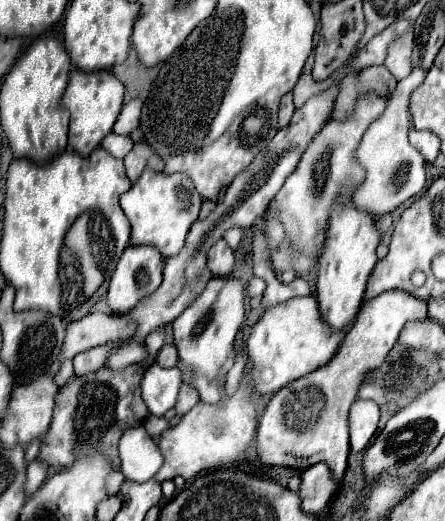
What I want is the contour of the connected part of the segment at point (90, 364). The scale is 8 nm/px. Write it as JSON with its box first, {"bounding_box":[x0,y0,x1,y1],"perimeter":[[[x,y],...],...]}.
{"bounding_box":[73,340,127,376],"perimeter":[[[127,340],[123,342],[109,342],[109,344],[103,344],[103,346],[97,346],[97,348],[91,348],[87,352],[81,352],[73,358],[73,366],[75,366],[75,374],[79,376],[85,376],[87,372],[93,372],[93,370],[99,370],[107,364],[107,352],[111,352],[111,348],[119,348],[119,344],[125,344]]]}

